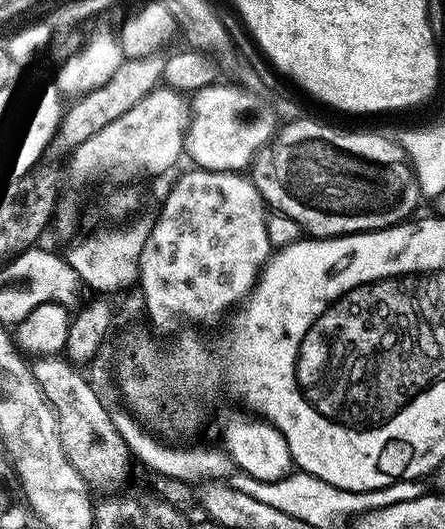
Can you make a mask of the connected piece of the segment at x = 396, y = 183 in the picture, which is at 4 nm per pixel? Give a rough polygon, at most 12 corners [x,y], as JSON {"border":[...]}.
{"border":[[288,121],[249,177],[315,238],[416,213],[406,150]]}

